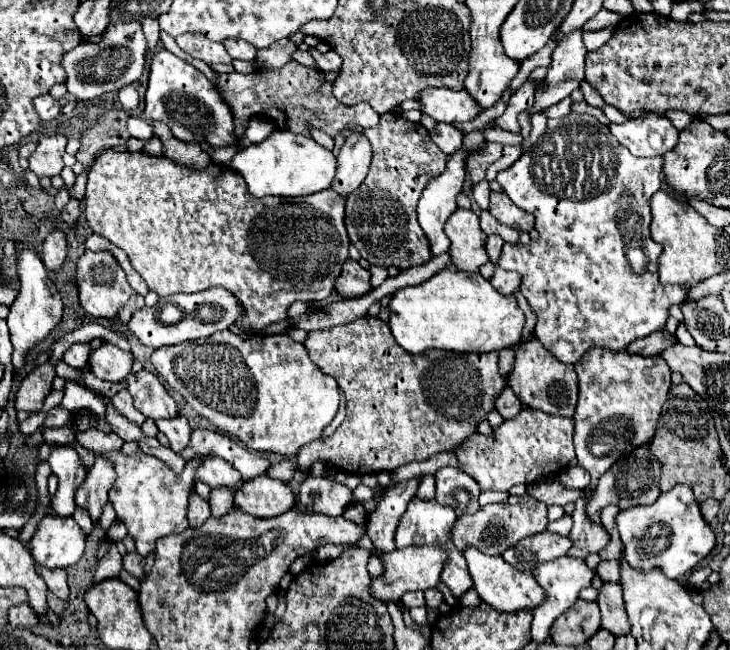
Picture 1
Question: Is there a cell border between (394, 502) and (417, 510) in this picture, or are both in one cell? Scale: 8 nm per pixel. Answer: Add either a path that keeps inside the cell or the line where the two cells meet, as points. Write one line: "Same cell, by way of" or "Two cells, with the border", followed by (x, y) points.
Two cells, with the border (397, 549), (395, 537), (400, 518), (402, 517), (402, 514), (406, 512), (406, 508), (408, 507), (410, 500), (413, 500), (416, 497)

